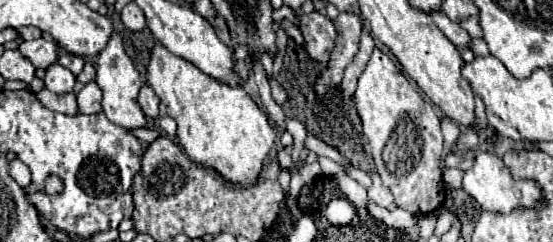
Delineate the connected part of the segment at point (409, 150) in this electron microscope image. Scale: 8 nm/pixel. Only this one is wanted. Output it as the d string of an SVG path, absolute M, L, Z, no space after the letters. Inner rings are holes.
M379 48L373 50L365 72L359 76L355 90L355 106L359 106L359 116L363 122L363 134L371 148L375 160L375 170L379 172L383 186L395 196L395 204L415 216L431 214L439 210L445 202L445 186L441 174L441 152L443 152L443 134L439 126L439 116L431 102L423 100L421 94L409 84L409 80L399 72L393 60L383 54Z

